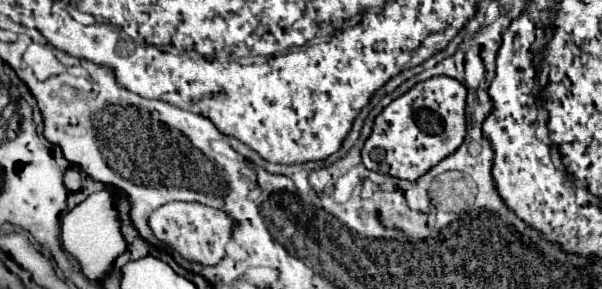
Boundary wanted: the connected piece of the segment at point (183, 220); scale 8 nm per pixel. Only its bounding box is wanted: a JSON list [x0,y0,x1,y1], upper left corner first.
[149,202,233,266]

